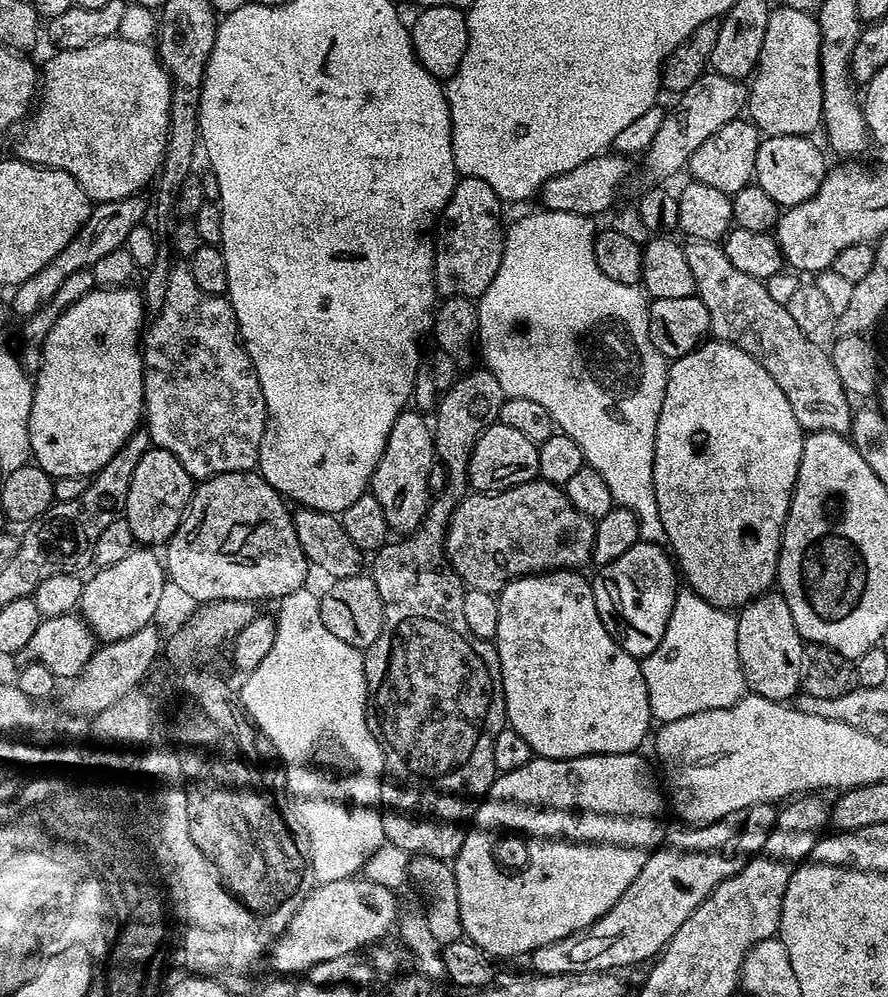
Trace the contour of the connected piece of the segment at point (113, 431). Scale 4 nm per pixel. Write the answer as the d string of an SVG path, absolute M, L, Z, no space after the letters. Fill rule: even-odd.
M97 286L93 288L91 292L75 300L66 311L60 314L59 318L52 324L50 334L44 339L40 370L34 376L35 392L28 432L31 455L34 457L35 463L53 478L61 476L91 478L95 476L102 466L106 466L106 462L110 462L110 458L114 458L116 452L131 438L133 432L141 427L144 414L144 370L146 364L142 359L141 349L139 352L136 347L139 344L141 347L142 336L140 340L140 331L143 328L145 331L146 328L146 320L144 324L146 305L143 295L137 289L135 292L134 289L135 287L132 286Z

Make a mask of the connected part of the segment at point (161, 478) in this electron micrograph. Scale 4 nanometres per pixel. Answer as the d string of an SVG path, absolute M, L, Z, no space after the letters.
M149 448L142 462L134 466L134 478L130 478L130 494L126 494L126 506L122 516L127 520L137 545L160 546L168 541L184 523L185 515L192 503L194 481L189 472L166 450Z

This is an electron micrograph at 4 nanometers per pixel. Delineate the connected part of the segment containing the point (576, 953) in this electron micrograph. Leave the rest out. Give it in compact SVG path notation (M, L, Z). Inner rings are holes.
M771 803L755 804L734 814L726 814L726 818L718 822L684 826L681 827L681 832L672 832L669 836L667 833L660 847L646 862L646 866L642 866L638 878L634 878L632 885L625 890L622 898L618 898L612 909L579 935L567 936L565 940L535 948L530 953L531 971L541 976L553 976L563 972L610 972L628 968L631 964L640 964L643 960L651 961L668 947L668 943L672 941L672 936L682 926L682 922L686 922L686 918L690 918L690 914L698 910L701 902L722 881L738 874L752 857L765 851L767 838L777 821L777 809Z

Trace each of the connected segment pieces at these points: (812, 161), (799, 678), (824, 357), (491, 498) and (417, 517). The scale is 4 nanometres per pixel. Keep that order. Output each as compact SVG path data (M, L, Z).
M764 136L756 155L754 184L761 187L779 207L789 208L808 200L817 192L828 169L823 152L805 136Z
M769 590L745 604L736 616L736 629L738 658L747 691L767 700L791 701L804 683L806 641L798 626L794 626L794 614L790 614L790 606L786 606L784 595Z
M694 240L683 245L686 254L686 263L690 265L690 274L694 274L696 283L696 295L706 306L710 314L710 332L717 341L733 344L742 349L774 382L778 382L778 388L786 395L794 416L798 419L800 428L806 432L836 432L840 435L847 433L852 426L852 413L854 411L850 394L841 384L837 371L834 370L831 355L824 351L813 341L807 333L798 327L798 322L791 317L787 305L774 302L770 298L770 290L766 290L763 280L754 278L750 274L742 274L730 258L726 258L723 247L719 243L710 240Z
M539 478L514 486L505 492L485 492L483 494L472 494L463 502L456 504L456 515L451 517L450 523L446 528L446 547L448 550L448 559L452 561L452 567L460 575L468 588L477 588L483 592L498 594L512 580L517 580L520 576L531 576L533 574L543 574L546 572L559 572L561 570L580 570L583 564L586 565L592 559L594 550L594 538L596 537L595 523L589 517L586 517L575 508L570 502L570 498L564 493L563 487L558 484L551 484Z
M405 410L394 422L394 430L390 432L388 445L378 466L372 475L371 495L382 502L382 510L386 510L386 522L393 533L412 534L425 523L428 516L428 479L432 476L432 463L437 463L434 428L419 416L419 411Z

